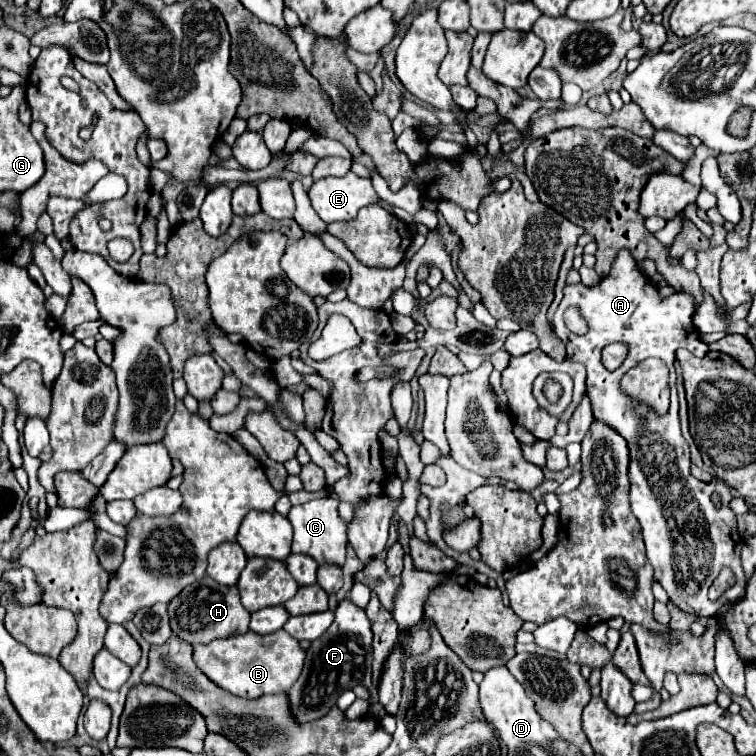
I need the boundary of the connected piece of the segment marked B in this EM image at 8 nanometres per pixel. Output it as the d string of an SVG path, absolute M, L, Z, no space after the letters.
M283 629L271 635L247 631L245 635L233 635L229 639L213 639L211 643L195 645L193 659L197 667L221 689L243 699L257 699L263 695L287 693L301 675L305 651L299 647L299 641Z

